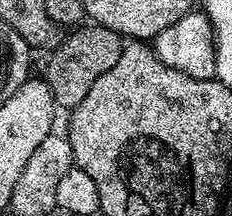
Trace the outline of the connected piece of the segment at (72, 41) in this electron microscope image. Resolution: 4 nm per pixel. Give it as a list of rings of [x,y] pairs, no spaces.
[[[85,24],[62,37],[61,43],[48,55],[49,63],[45,66],[43,81],[49,85],[53,93],[54,103],[58,107],[72,108],[87,96],[95,80],[108,72],[121,55],[123,39],[111,28],[96,24]]]

